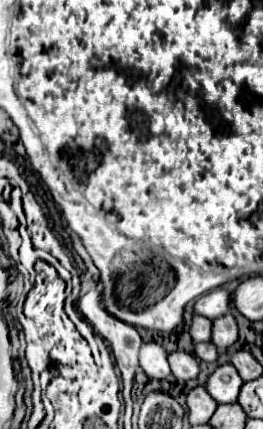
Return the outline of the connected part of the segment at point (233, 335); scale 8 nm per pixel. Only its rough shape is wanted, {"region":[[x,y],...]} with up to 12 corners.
{"region":[[231,313],[213,321],[211,341],[219,349],[239,339],[237,321]]}

